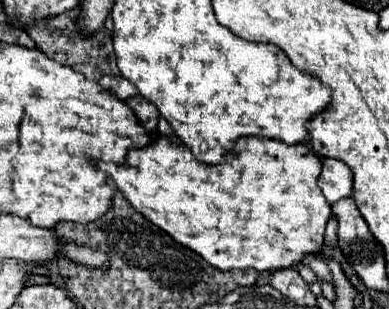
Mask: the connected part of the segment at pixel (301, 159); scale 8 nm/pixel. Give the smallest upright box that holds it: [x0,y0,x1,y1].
[98,133,330,271]

